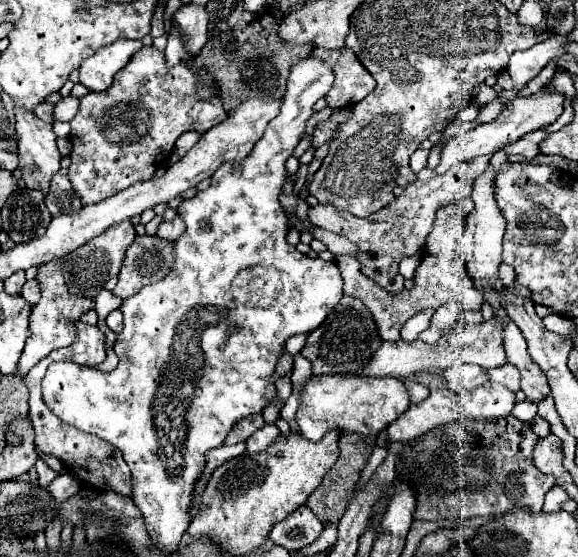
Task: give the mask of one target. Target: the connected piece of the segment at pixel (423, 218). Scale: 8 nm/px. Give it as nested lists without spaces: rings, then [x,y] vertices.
[[[492,155],[470,159],[470,163],[458,163],[458,167],[454,167],[454,171],[448,171],[446,175],[432,177],[428,181],[416,181],[410,187],[406,187],[406,193],[402,193],[402,225],[394,225],[394,221],[398,219],[396,209],[382,209],[374,217],[378,219],[380,215],[384,215],[384,219],[380,217],[378,223],[374,223],[374,217],[362,219],[362,217],[350,215],[346,211],[338,211],[336,207],[330,207],[328,203],[310,207],[308,219],[316,227],[322,227],[322,229],[328,229],[332,233],[348,237],[360,249],[360,257],[356,257],[356,259],[362,265],[362,273],[368,279],[372,279],[374,283],[378,283],[380,287],[384,287],[386,291],[398,293],[398,291],[404,289],[404,277],[398,273],[400,261],[404,257],[408,257],[408,255],[422,253],[422,249],[426,245],[426,237],[432,231],[434,213],[440,207],[444,207],[444,205],[448,205],[448,203],[452,203],[456,199],[470,197],[474,179],[480,173],[484,173],[490,157]]]

